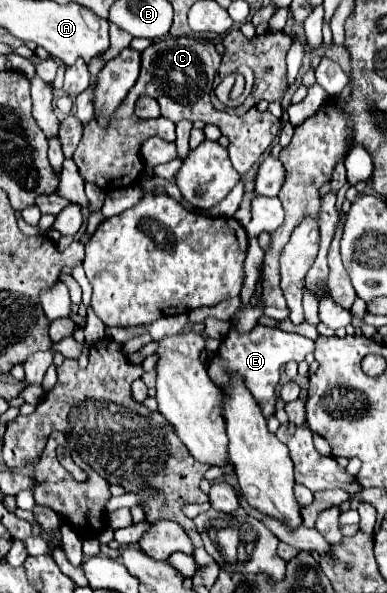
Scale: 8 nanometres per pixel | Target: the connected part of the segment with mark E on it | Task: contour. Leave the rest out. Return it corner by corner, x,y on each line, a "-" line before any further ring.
256,326
250,334
238,334
230,330
224,342
220,344
220,348
212,354
208,362
208,374
220,388
226,388
230,378
238,374
244,386
256,398
258,406
262,408
262,416
268,420
276,412
276,400
278,400
276,386
280,382
280,368
290,360
302,362
308,354
313,352
314,342
296,332
284,332
284,330
268,328
268,326

